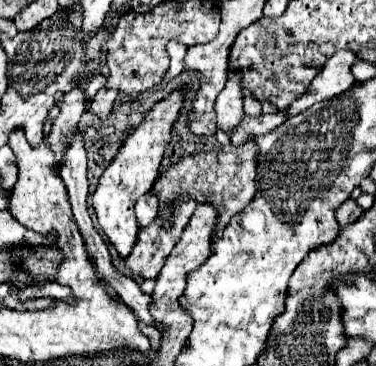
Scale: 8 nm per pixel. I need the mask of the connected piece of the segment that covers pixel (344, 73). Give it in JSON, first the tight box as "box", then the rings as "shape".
{"box":[286,52,356,116],"shape":[[[336,52],[326,66],[322,68],[322,72],[312,80],[308,92],[300,98],[296,98],[288,108],[286,108],[286,116],[296,116],[304,110],[308,110],[312,104],[320,102],[320,100],[328,100],[334,98],[342,92],[348,90],[348,86],[352,86],[356,82],[356,78],[350,74],[350,66],[354,64],[356,54],[354,52]]]}

